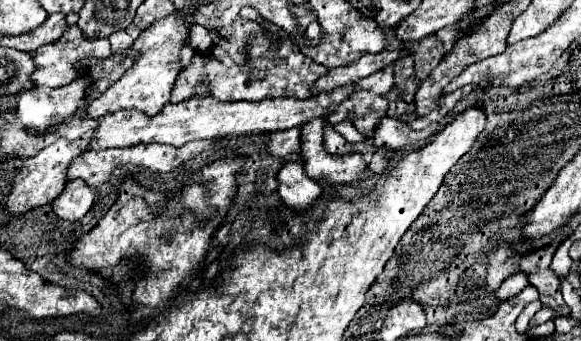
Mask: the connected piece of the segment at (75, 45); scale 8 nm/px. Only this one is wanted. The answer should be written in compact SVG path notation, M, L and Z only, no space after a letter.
M74 25L74 27L66 29L66 33L62 33L62 37L58 41L42 45L42 49L34 51L34 65L36 65L34 81L44 87L68 85L70 81L74 81L80 75L80 71L76 69L76 63L82 63L84 59L106 59L110 55L112 55L112 51L110 51L108 39L90 39L82 33L82 29L78 25Z

